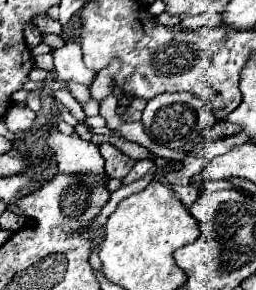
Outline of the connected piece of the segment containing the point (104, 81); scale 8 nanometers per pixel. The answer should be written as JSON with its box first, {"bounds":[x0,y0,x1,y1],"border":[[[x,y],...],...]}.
{"bounds":[91,61,119,101],"border":[[[115,61],[109,69],[105,69],[103,73],[99,73],[95,77],[95,81],[91,83],[91,97],[95,101],[101,101],[103,97],[107,97],[113,91],[113,73],[119,71],[119,63]]]}

